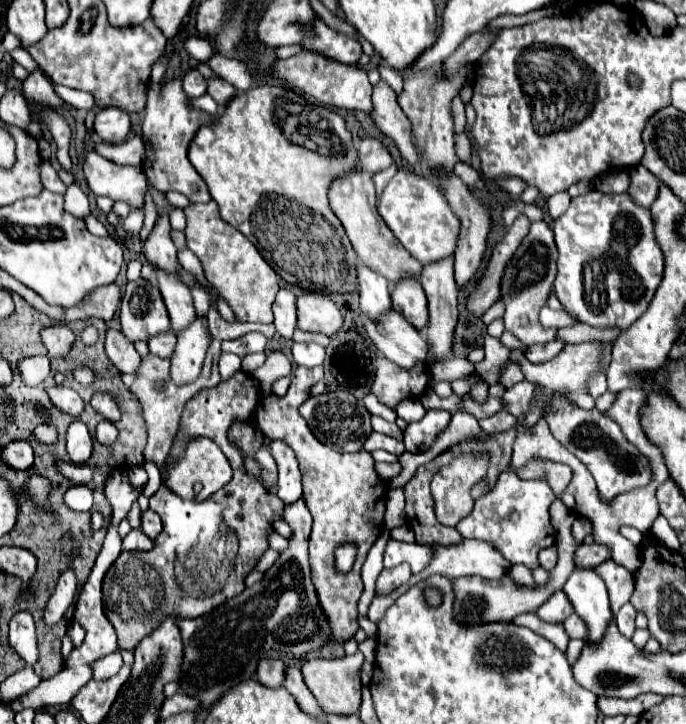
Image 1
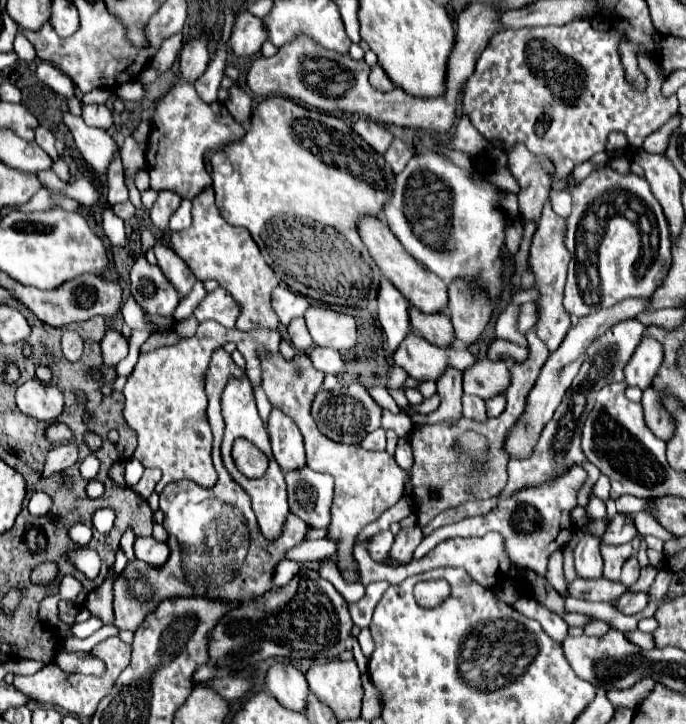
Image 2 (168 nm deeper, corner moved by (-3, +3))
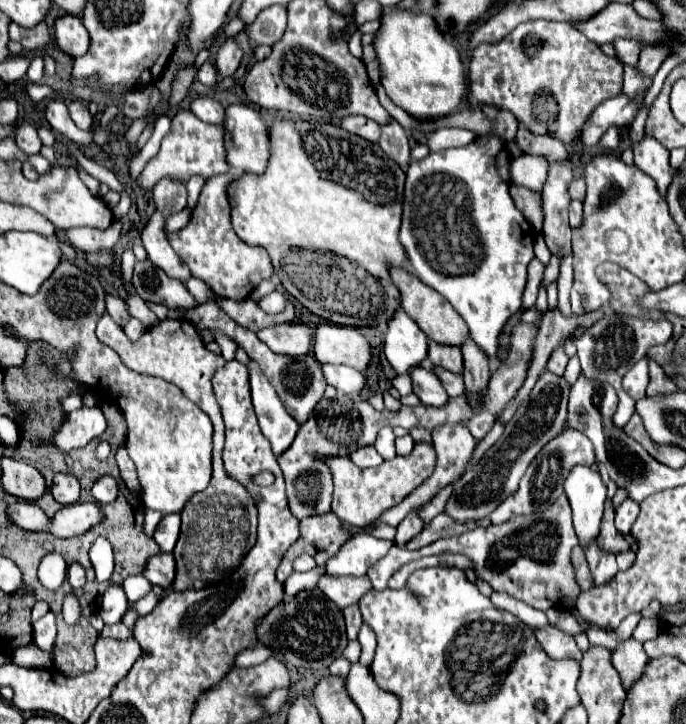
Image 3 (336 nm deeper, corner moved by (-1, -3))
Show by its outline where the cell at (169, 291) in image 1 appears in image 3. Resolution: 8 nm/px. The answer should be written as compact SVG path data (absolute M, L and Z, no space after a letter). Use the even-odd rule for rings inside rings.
M159 210L149 218L149 222L145 224L143 232L141 232L141 240L145 242L145 250L149 254L149 260L159 266L161 270L165 270L169 276L185 282L191 272L189 266L175 254L175 250L171 248L169 240L167 240L167 232L165 232L165 214L161 214Z

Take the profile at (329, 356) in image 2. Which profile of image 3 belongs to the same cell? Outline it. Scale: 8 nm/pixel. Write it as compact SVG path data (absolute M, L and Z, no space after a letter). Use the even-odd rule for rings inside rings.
M325 364L323 366L323 374L327 378L327 384L331 384L333 388L337 388L339 392L355 398L361 394L361 390L365 388L365 374L349 368L349 366L333 366L333 364Z

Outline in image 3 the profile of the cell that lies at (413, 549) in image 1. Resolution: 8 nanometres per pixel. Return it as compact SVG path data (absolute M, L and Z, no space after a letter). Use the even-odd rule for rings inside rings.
M357 532L357 534L353 534L353 538L349 538L341 546L341 550L333 558L327 560L325 574L329 574L329 576L365 576L367 570L389 552L391 546L393 546L393 542L373 538L365 532Z

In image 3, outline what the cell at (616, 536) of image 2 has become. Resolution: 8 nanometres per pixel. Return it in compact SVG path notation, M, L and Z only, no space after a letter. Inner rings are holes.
M627 498L615 512L615 526L621 534L627 534L635 522L639 514L639 502L635 502L633 498Z

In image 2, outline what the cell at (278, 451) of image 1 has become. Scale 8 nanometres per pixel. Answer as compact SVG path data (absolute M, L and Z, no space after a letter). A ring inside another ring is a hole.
M275 410L269 418L269 436L273 446L273 456L279 462L283 472L295 472L305 468L305 448L303 448L303 436L297 428L297 424L285 416L283 412Z

